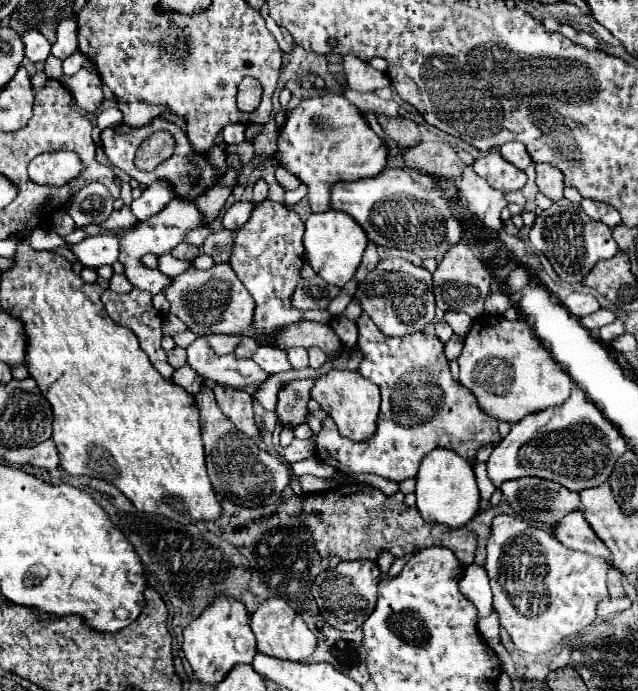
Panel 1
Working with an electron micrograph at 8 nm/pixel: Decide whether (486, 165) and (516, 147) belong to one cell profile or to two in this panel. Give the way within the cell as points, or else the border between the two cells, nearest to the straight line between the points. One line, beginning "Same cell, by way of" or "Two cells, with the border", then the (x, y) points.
Two cells, with the border (498, 149), (498, 151), (502, 154), (502, 157), (507, 162), (510, 162), (511, 164), (513, 164), (513, 166), (516, 166), (519, 170), (525, 171)

